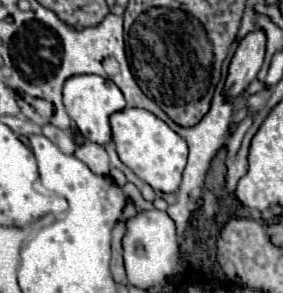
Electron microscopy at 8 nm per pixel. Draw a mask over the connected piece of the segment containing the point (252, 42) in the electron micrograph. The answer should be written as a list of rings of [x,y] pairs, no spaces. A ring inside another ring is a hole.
[[[252,31],[240,41],[224,81],[222,95],[228,101],[236,101],[246,91],[250,81],[256,79],[264,61],[264,51],[266,51],[266,37],[262,31]]]

